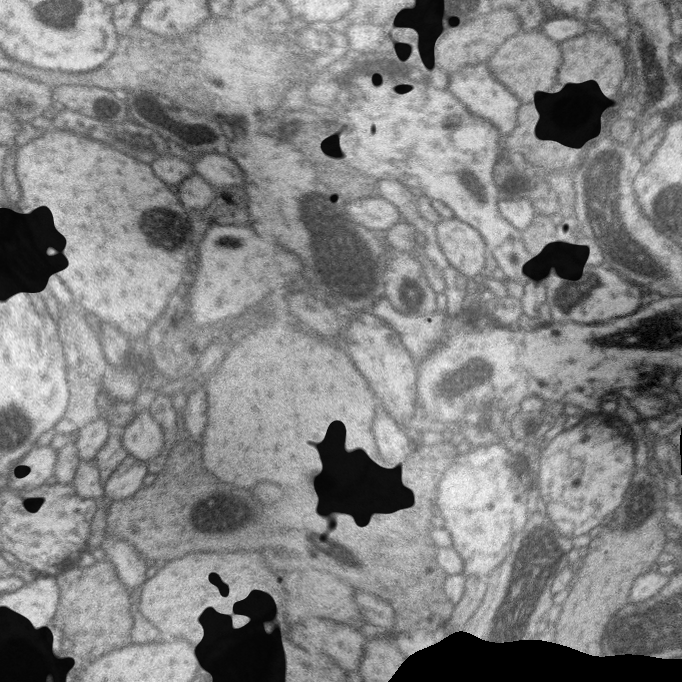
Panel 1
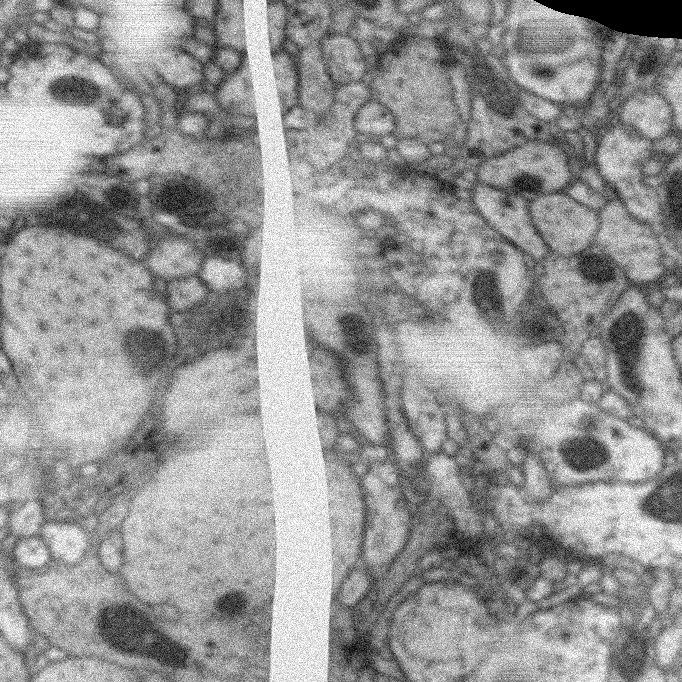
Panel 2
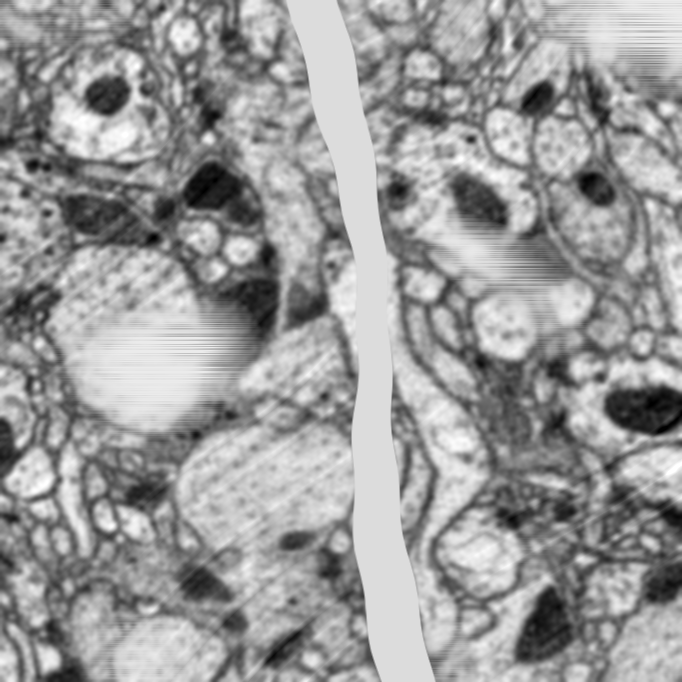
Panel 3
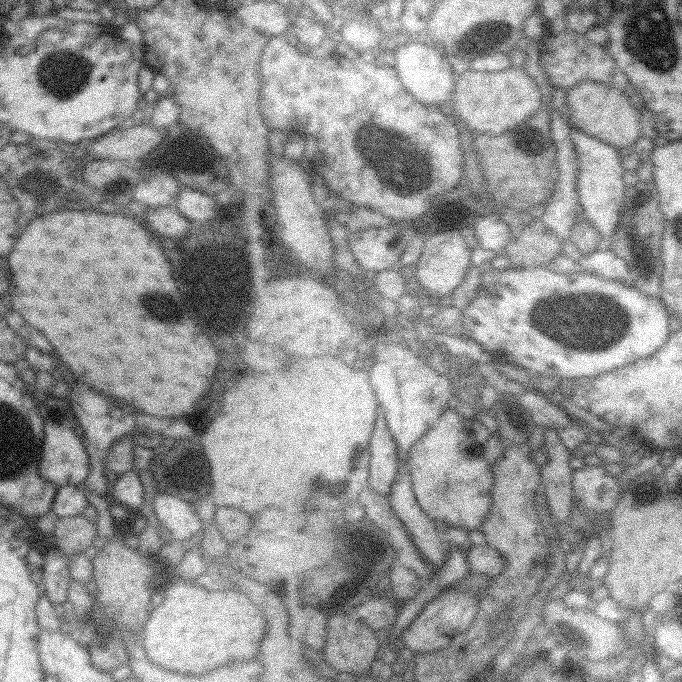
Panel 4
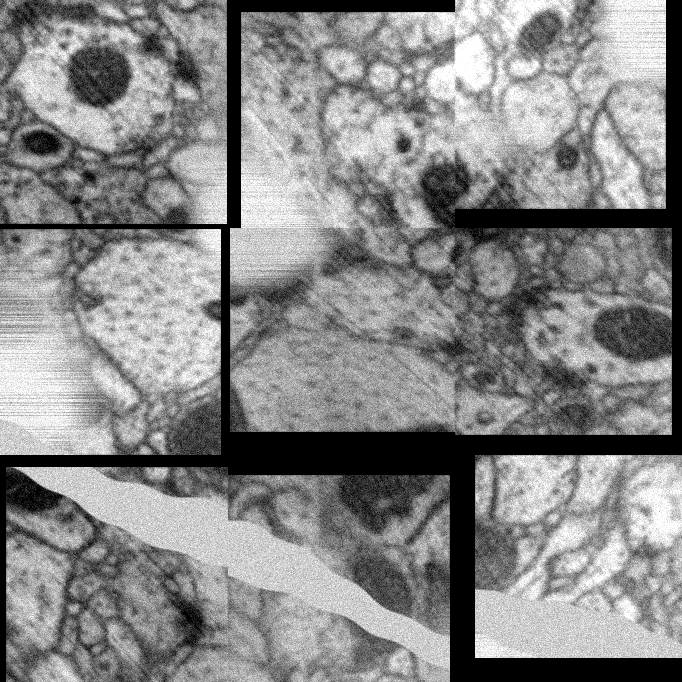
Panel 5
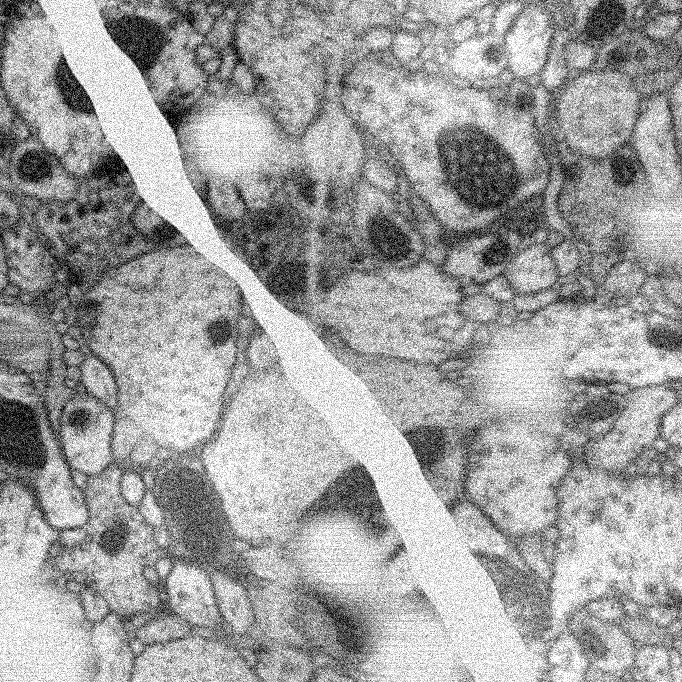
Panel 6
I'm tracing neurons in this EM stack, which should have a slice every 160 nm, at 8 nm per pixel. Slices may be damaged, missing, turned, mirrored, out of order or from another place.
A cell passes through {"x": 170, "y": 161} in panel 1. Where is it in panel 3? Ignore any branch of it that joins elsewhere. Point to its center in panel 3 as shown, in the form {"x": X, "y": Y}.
{"x": 205, "y": 238}

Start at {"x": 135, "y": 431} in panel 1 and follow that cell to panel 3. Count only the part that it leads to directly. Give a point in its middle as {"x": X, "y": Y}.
{"x": 134, "y": 523}

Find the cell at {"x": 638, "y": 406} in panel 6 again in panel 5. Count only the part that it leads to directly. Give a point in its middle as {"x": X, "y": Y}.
{"x": 602, "y": 460}

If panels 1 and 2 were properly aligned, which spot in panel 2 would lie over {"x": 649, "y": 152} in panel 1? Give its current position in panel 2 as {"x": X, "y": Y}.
{"x": 678, "y": 322}

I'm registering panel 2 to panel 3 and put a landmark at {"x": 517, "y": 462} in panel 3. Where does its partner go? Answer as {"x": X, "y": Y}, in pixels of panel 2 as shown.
{"x": 479, "y": 511}

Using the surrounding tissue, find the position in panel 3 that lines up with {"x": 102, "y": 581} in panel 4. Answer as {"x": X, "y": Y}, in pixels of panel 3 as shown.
{"x": 82, "y": 606}

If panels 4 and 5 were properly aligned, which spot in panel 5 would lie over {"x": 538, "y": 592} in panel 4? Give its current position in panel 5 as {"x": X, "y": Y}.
{"x": 583, "y": 598}

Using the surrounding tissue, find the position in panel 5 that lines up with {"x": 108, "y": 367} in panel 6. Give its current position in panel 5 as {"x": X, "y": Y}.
{"x": 112, "y": 346}

